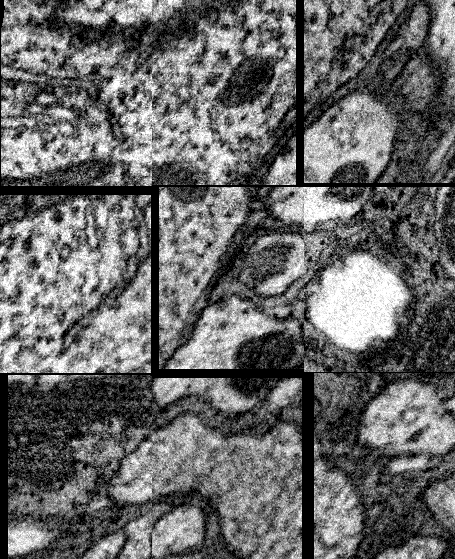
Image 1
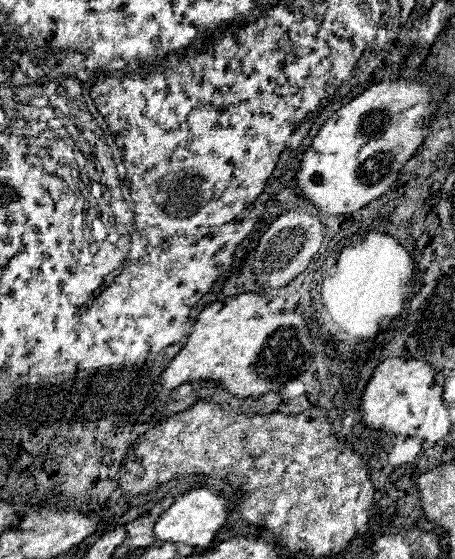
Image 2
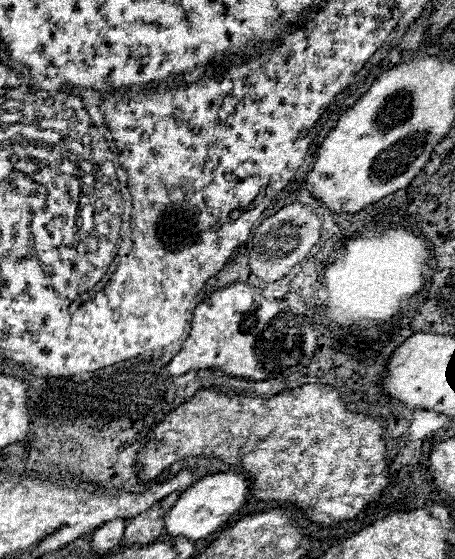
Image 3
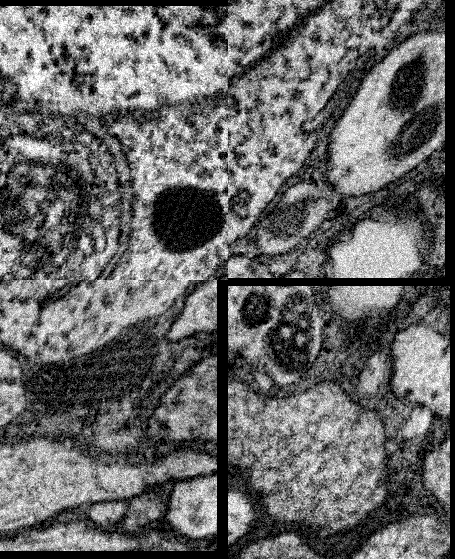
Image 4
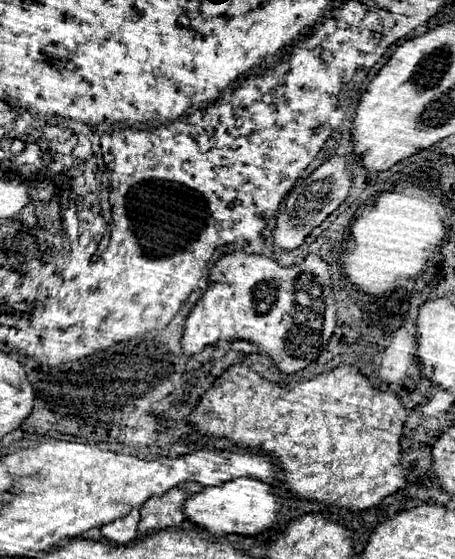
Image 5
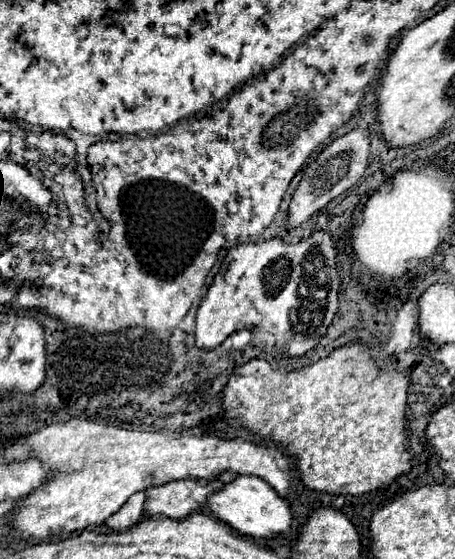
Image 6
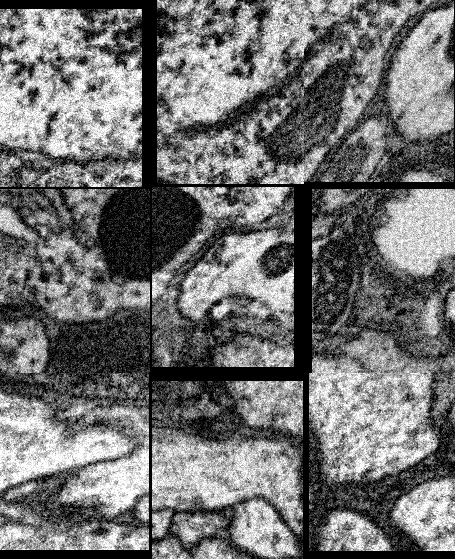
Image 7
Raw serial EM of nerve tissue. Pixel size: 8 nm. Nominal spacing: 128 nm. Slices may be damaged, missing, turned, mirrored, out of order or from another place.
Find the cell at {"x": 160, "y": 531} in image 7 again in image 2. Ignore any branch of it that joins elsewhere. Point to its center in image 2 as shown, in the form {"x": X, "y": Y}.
{"x": 101, "y": 552}

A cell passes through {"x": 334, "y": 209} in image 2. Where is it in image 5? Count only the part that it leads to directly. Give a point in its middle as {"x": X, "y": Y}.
{"x": 425, "y": 95}

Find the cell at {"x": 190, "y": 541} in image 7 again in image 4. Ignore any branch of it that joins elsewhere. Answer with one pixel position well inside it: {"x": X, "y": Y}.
{"x": 150, "y": 509}

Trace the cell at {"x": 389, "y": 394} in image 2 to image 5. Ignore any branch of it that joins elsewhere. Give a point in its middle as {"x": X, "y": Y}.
{"x": 450, "y": 354}

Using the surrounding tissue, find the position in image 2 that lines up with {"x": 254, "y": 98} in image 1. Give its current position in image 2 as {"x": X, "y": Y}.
{"x": 264, "y": 102}

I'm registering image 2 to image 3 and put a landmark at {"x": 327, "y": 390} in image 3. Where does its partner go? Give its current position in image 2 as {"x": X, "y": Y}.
{"x": 331, "y": 395}

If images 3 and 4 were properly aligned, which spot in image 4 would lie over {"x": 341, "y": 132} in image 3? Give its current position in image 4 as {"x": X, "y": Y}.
{"x": 332, "y": 129}

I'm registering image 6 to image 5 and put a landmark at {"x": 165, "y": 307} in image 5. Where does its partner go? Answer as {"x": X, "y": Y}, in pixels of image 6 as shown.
{"x": 177, "y": 318}

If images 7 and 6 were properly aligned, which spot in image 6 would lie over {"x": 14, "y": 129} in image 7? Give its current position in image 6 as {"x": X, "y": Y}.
{"x": 32, "y": 117}

